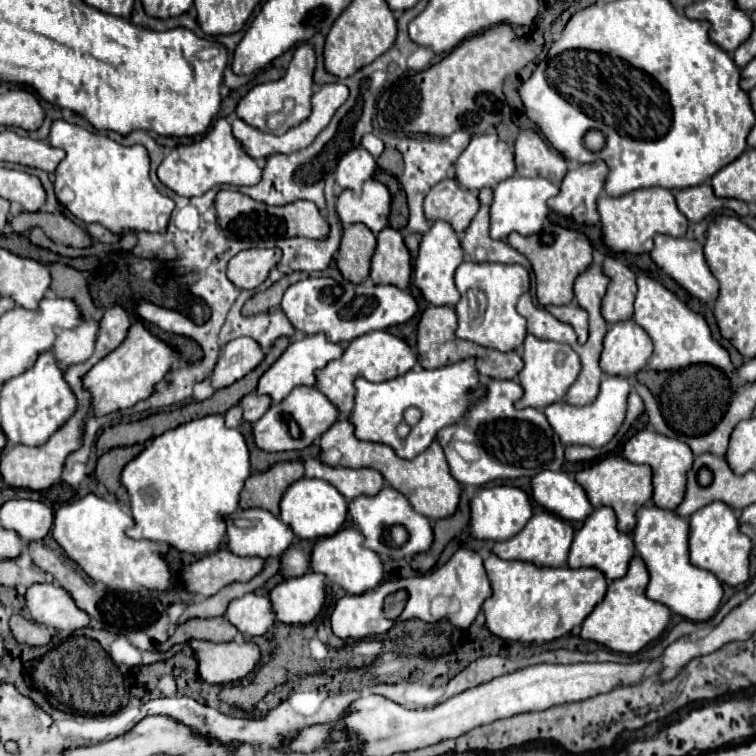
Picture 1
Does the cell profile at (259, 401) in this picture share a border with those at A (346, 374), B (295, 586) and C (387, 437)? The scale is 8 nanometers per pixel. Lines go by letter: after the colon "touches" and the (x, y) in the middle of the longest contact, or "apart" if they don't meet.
A: apart
B: apart
C: apart

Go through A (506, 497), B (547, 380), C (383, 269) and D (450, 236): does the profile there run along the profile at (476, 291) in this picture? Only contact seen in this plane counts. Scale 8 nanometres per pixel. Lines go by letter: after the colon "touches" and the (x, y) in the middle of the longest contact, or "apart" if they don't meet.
A: apart
B: touches (523, 341)
C: apart
D: touches (455, 282)

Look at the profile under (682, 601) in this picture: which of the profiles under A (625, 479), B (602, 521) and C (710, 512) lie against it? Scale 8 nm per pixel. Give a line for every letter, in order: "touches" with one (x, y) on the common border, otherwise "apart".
A: touches (636, 517)
B: touches (633, 544)
C: touches (693, 563)

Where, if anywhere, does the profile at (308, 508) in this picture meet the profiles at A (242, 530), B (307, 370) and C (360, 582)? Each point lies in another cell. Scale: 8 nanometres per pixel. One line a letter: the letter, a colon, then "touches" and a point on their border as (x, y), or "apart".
A: touches (288, 525)
B: apart
C: touches (329, 534)

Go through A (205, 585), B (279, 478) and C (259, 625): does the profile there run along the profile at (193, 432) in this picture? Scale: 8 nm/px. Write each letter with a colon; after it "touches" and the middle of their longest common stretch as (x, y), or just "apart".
A: touches (212, 552)
B: touches (242, 489)
C: apart

